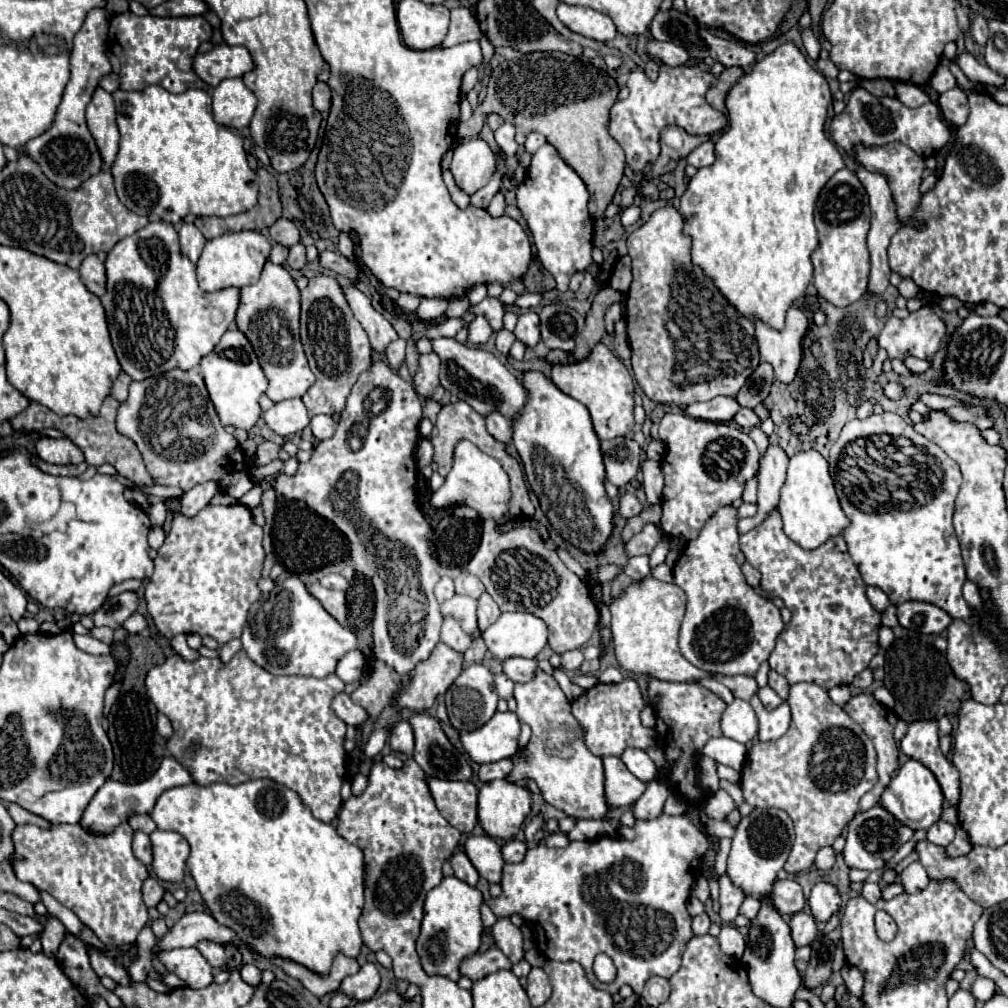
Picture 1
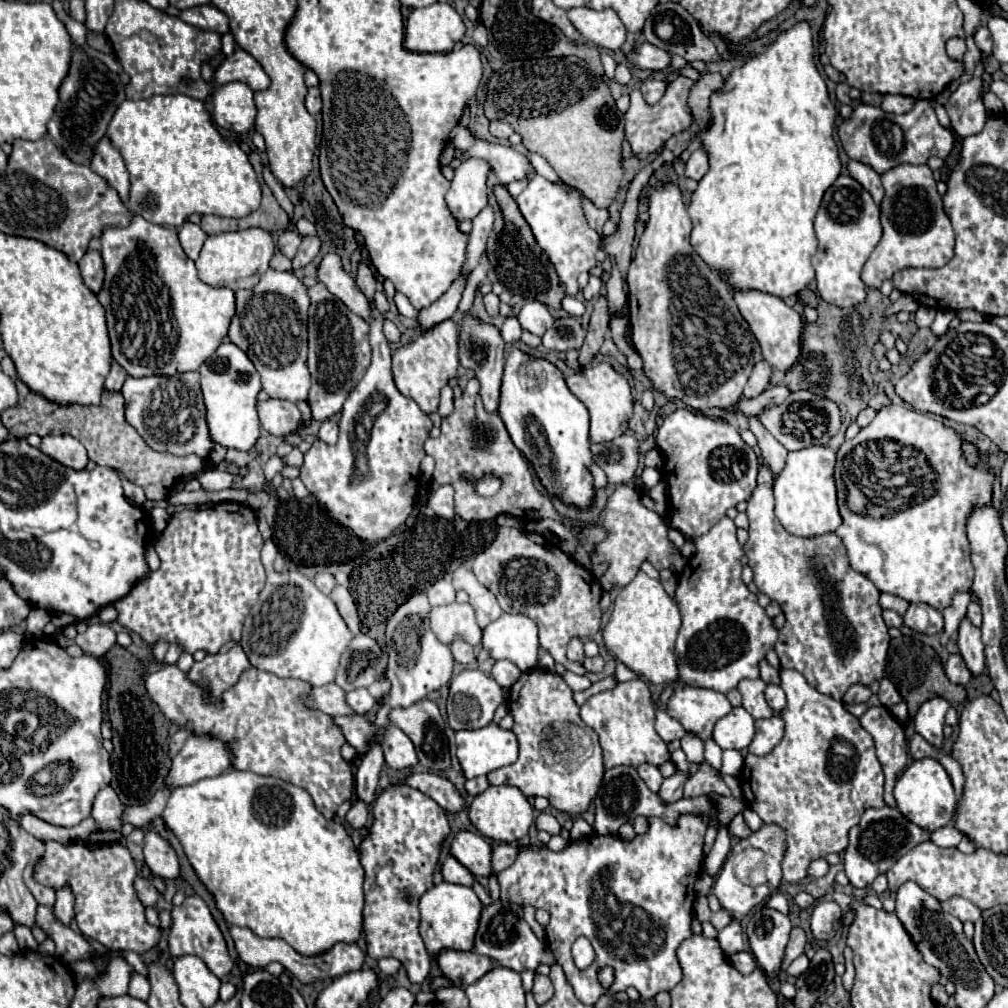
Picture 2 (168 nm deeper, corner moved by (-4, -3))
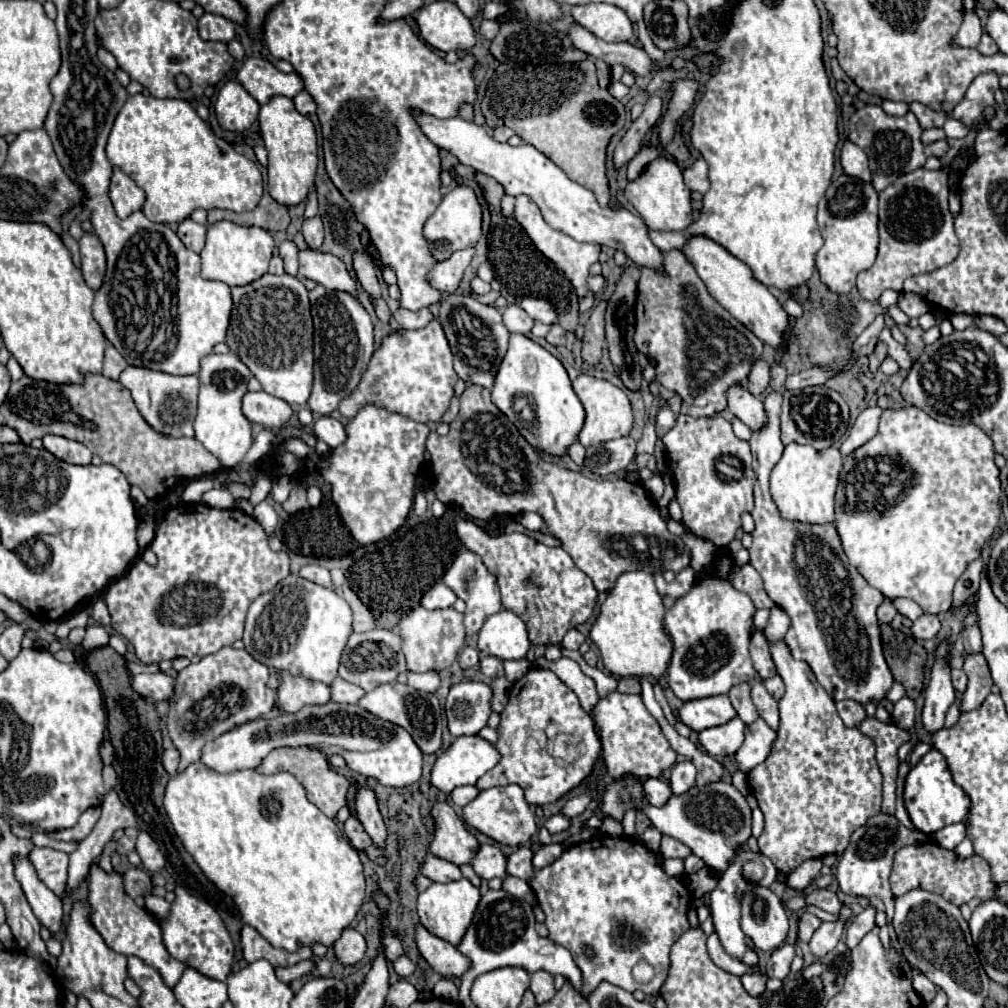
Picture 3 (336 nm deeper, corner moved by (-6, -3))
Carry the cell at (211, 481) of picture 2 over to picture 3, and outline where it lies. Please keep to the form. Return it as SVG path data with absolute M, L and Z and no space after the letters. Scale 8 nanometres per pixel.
M193 479L193 481L185 487L181 499L189 501L189 503L197 503L197 501L201 501L201 495L207 493L209 489L213 489L213 481L209 481L209 479Z

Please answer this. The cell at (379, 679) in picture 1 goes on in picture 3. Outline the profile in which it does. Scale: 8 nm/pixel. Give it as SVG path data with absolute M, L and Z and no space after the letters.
M337 677L329 687L331 687L331 701L337 701L337 703L357 703L357 699L361 699L361 695L365 693L361 691L361 687L347 683L341 677Z

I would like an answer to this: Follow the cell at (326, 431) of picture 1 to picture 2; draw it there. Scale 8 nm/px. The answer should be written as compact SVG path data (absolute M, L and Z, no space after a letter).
M329 419L329 421L323 421L323 423L321 423L321 429L319 429L319 435L317 435L317 437L319 437L321 441L333 445L333 443L337 443L337 433L339 433L337 423Z

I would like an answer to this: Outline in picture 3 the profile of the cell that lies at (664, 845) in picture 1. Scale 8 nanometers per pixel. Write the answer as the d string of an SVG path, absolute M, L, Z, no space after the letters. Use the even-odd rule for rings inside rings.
M597 835L591 841L565 849L559 859L555 859L551 865L543 867L541 871L533 871L533 865L531 865L533 853L529 851L529 847L519 847L515 853L509 855L507 875L525 879L531 885L531 889L535 891L535 897L539 899L541 909L547 915L545 925L549 929L549 939L571 951L577 967L581 967L581 971L585 975L585 991L593 991L593 987L597 987L597 983L609 981L617 987L623 987L629 993L633 993L635 989L641 989L645 995L659 995L659 989L665 983L667 971L669 971L671 945L689 929L687 907L691 901L691 893L685 887L685 883L675 877L669 877L663 871L661 861L669 859L669 857L685 859L689 855L691 855L691 851L681 841L677 841L669 835L663 835L659 853L649 851L639 841L631 843L631 839ZM587 947L593 949L591 957L585 953ZM641 959L651 963L657 971L655 977L645 985L637 983L631 975L633 965Z

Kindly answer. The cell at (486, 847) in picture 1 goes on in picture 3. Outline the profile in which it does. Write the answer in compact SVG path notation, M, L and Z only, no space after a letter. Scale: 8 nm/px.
M435 801L431 807L431 819L433 819L435 835L429 845L429 853L433 853L435 857L441 857L445 861L451 861L455 865L469 863L469 859L473 859L473 851L477 851L479 843L467 831L465 823L457 817L453 807L449 803Z

